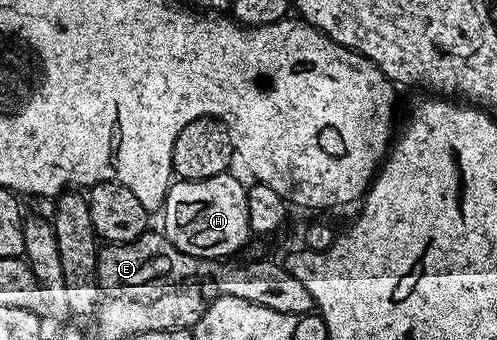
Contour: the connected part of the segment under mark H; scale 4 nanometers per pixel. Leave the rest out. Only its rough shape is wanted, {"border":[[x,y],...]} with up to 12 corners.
{"border":[[176,179],[162,231],[199,260],[252,235],[246,183]]}

